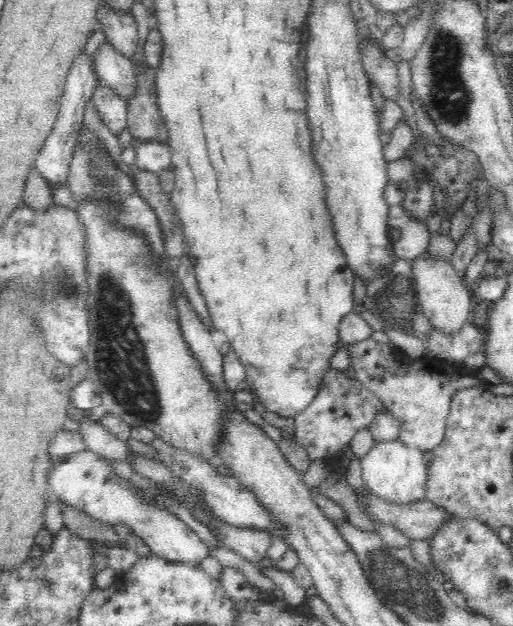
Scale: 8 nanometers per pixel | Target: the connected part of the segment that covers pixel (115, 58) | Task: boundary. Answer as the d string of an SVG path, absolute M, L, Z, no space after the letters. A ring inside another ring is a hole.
M103 42L93 54L92 64L99 80L109 84L124 100L129 100L135 90L134 64L111 42Z

